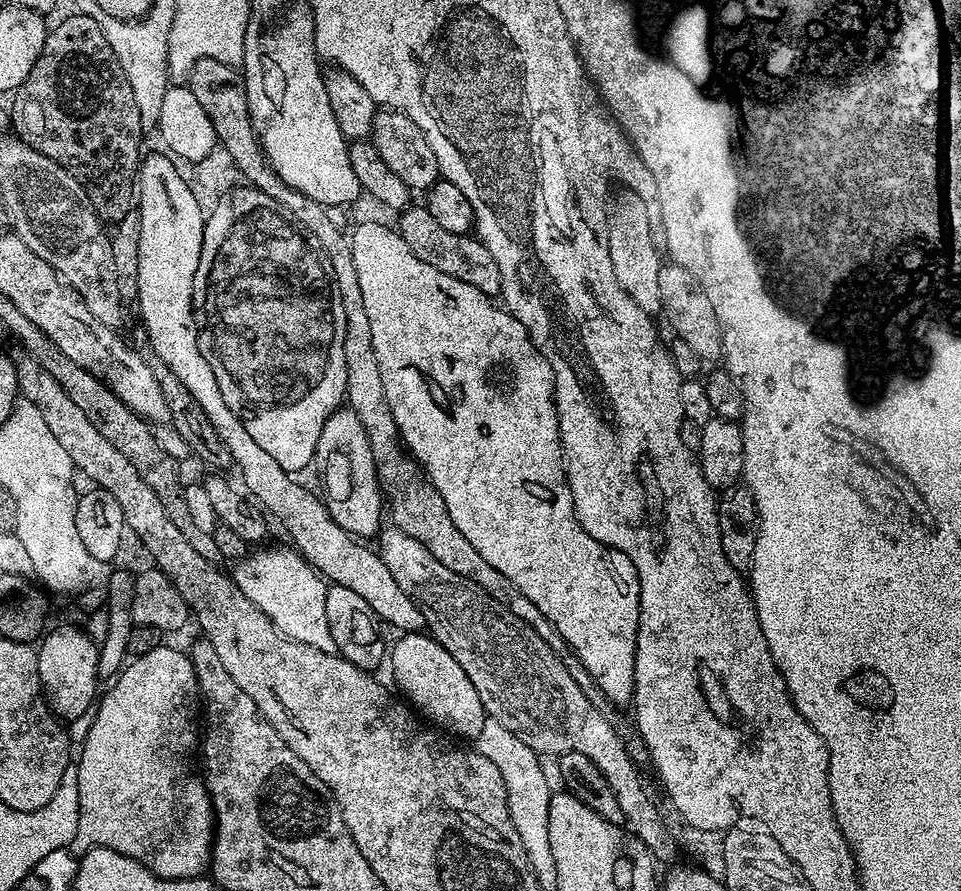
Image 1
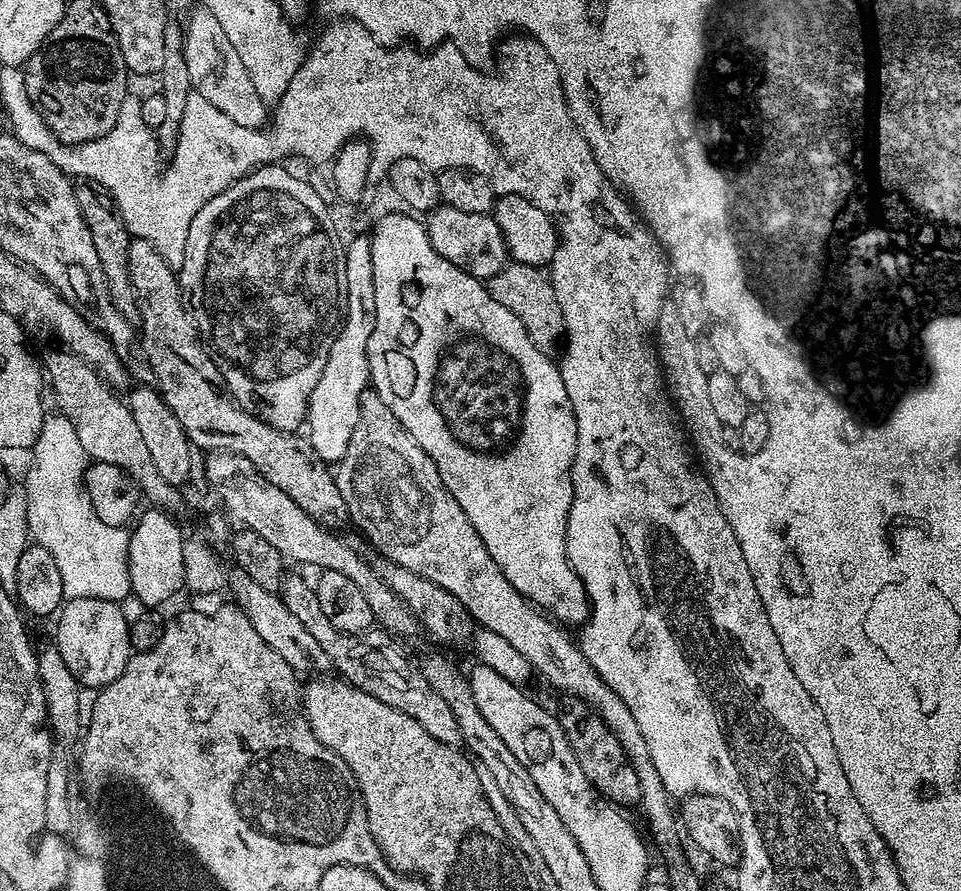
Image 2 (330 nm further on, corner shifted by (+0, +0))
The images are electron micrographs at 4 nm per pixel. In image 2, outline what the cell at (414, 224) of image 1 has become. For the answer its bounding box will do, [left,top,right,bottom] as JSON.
[486,262,565,354]

